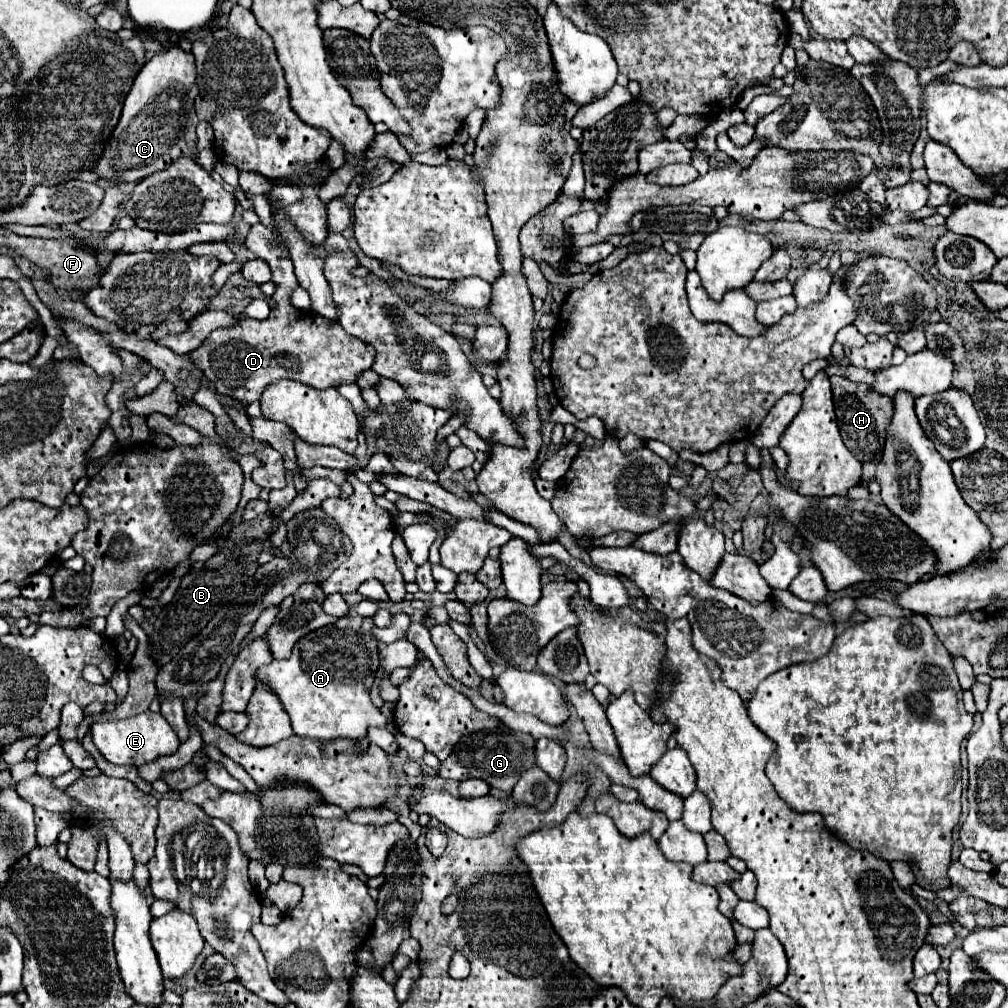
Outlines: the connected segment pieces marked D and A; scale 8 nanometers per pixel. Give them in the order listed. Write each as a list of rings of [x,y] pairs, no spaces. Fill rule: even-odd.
[[[261,222],[251,226],[251,230],[245,238],[245,244],[247,244],[247,248],[251,248],[259,258],[263,258],[271,266],[272,281],[277,285],[277,290],[272,296],[276,307],[269,314],[267,320],[245,320],[245,322],[239,322],[233,328],[213,330],[211,336],[197,350],[191,352],[193,364],[203,370],[203,374],[211,380],[211,384],[215,384],[217,392],[221,392],[225,396],[233,396],[235,400],[239,400],[241,404],[247,406],[247,404],[259,400],[261,392],[269,384],[273,384],[277,380],[283,380],[283,378],[297,380],[297,382],[303,382],[307,386],[323,390],[323,388],[333,386],[333,382],[337,382],[337,380],[355,382],[359,372],[371,368],[373,358],[375,358],[375,350],[373,350],[371,344],[367,344],[367,342],[363,342],[355,336],[349,336],[339,324],[329,322],[327,318],[317,316],[315,312],[303,312],[303,310],[293,308],[291,292],[299,286],[297,278],[293,274],[293,262],[291,262],[289,256],[285,256],[281,252],[281,246],[277,244],[277,240],[273,236],[273,230],[269,226],[265,226]]]
[[[363,600],[357,604],[357,612],[341,618],[341,630],[337,626],[325,626],[309,636],[301,638],[291,658],[273,660],[257,670],[257,680],[269,684],[285,706],[293,732],[315,740],[337,738],[365,738],[369,726],[397,730],[395,722],[381,714],[371,702],[369,688],[379,670],[379,646],[377,640],[363,632],[361,624],[377,610],[377,602]]]

